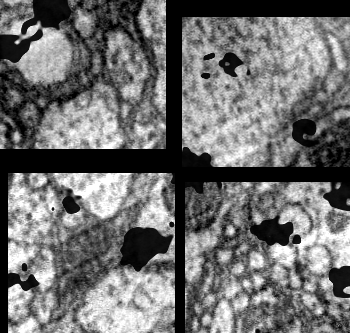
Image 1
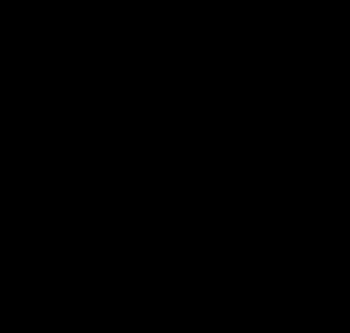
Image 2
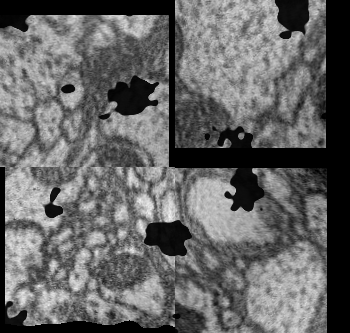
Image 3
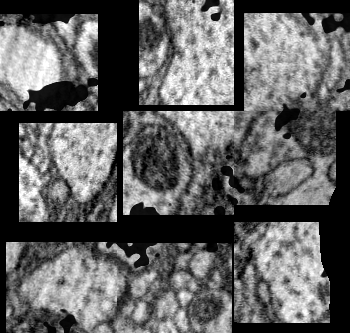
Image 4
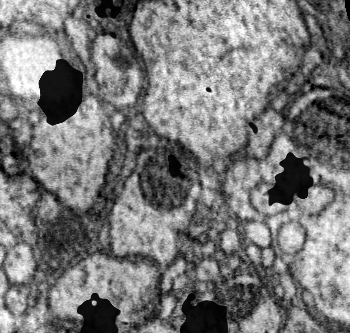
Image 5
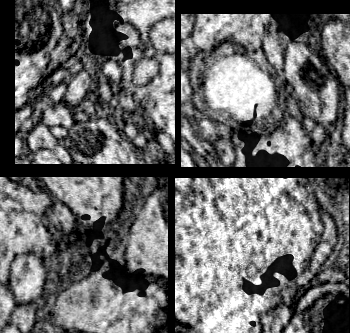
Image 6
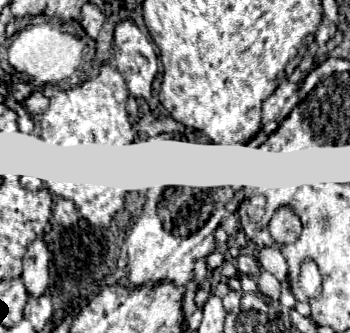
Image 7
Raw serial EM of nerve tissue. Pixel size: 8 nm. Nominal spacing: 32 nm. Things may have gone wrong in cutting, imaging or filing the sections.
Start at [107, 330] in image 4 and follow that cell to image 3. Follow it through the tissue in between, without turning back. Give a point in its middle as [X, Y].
[25, 296]

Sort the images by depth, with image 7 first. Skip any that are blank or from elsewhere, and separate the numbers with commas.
7, 1, 3, 5, 6, 4

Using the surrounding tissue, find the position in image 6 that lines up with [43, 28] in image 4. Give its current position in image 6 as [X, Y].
[257, 57]

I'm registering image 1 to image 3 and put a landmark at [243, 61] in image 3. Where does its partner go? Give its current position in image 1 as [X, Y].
[238, 122]

